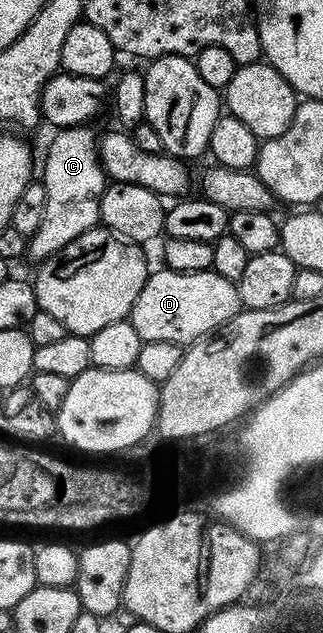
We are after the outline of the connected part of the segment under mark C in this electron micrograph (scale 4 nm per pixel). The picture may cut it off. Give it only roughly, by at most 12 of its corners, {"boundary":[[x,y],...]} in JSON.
{"boundary":[[55,131],[28,256],[47,260],[99,223],[108,177],[96,132]]}

